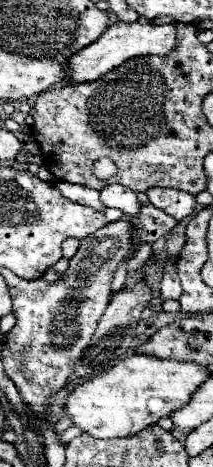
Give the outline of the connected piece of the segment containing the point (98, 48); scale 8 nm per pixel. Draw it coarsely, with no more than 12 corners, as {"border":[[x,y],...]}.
{"border":[[112,24],[70,58],[66,82],[94,82],[136,56],[168,56],[174,24]]}

